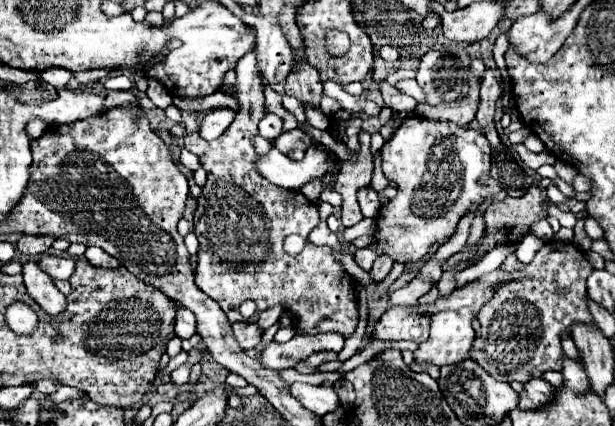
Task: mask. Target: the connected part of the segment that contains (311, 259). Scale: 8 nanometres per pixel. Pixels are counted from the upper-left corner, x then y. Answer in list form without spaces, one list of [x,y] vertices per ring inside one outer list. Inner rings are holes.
[[[256,49],[238,61],[236,73],[240,113],[232,127],[214,141],[204,141],[198,133],[184,137],[184,147],[200,157],[208,173],[194,213],[194,233],[200,241],[196,285],[222,307],[230,323],[246,321],[238,307],[242,301],[252,299],[258,305],[256,313],[282,305],[294,315],[298,335],[336,331],[342,337],[350,337],[360,319],[356,283],[342,263],[334,259],[334,249],[306,243],[296,257],[284,251],[284,237],[290,233],[298,233],[308,241],[310,231],[320,223],[316,203],[308,201],[302,193],[296,199],[298,191],[284,191],[260,179],[260,173],[252,167],[256,151],[250,141],[258,133],[258,121],[266,113],[264,77],[258,69]]]

